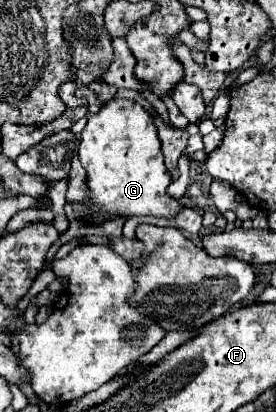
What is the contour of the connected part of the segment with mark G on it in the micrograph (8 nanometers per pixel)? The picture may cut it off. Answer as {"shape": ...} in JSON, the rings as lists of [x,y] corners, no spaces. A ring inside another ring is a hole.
{"shape":[[[114,97],[112,101],[104,103],[104,107],[90,117],[88,125],[80,133],[78,157],[86,169],[90,199],[82,205],[72,205],[76,219],[92,221],[94,215],[90,211],[98,211],[98,205],[102,209],[100,217],[104,221],[148,215],[174,219],[184,209],[180,199],[168,195],[166,191],[172,183],[172,175],[164,165],[158,129],[152,123],[148,111],[136,101]]]}

